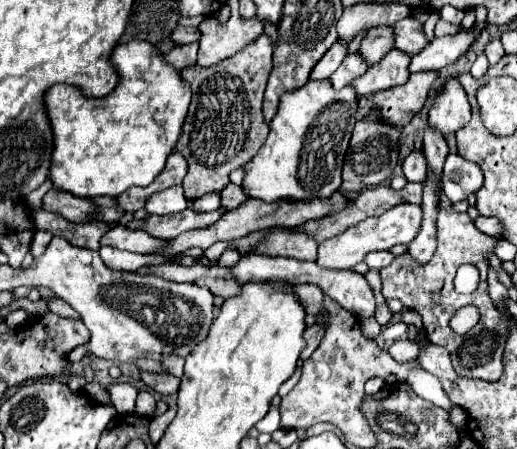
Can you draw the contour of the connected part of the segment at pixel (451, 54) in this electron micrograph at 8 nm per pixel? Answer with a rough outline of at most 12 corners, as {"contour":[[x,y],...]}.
{"contour":[[475,30],[433,38],[411,58],[409,72],[441,70],[465,54]]}

